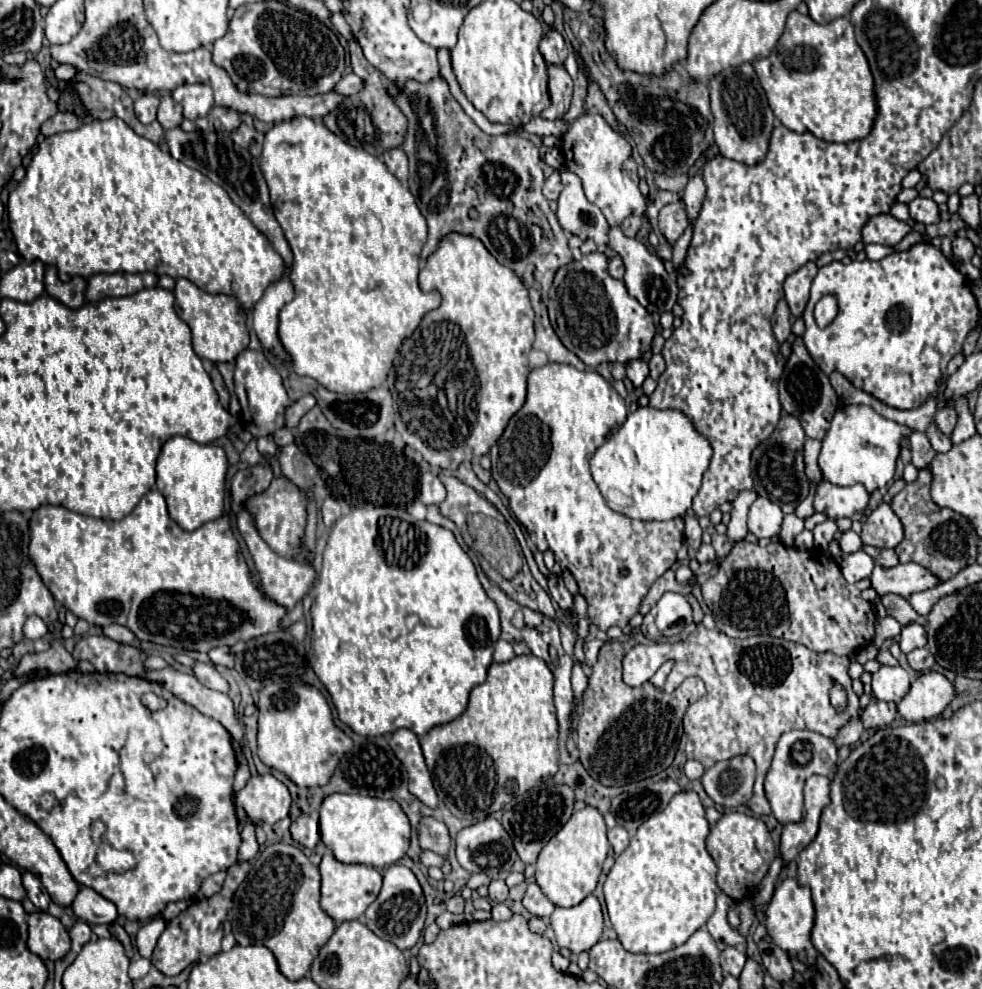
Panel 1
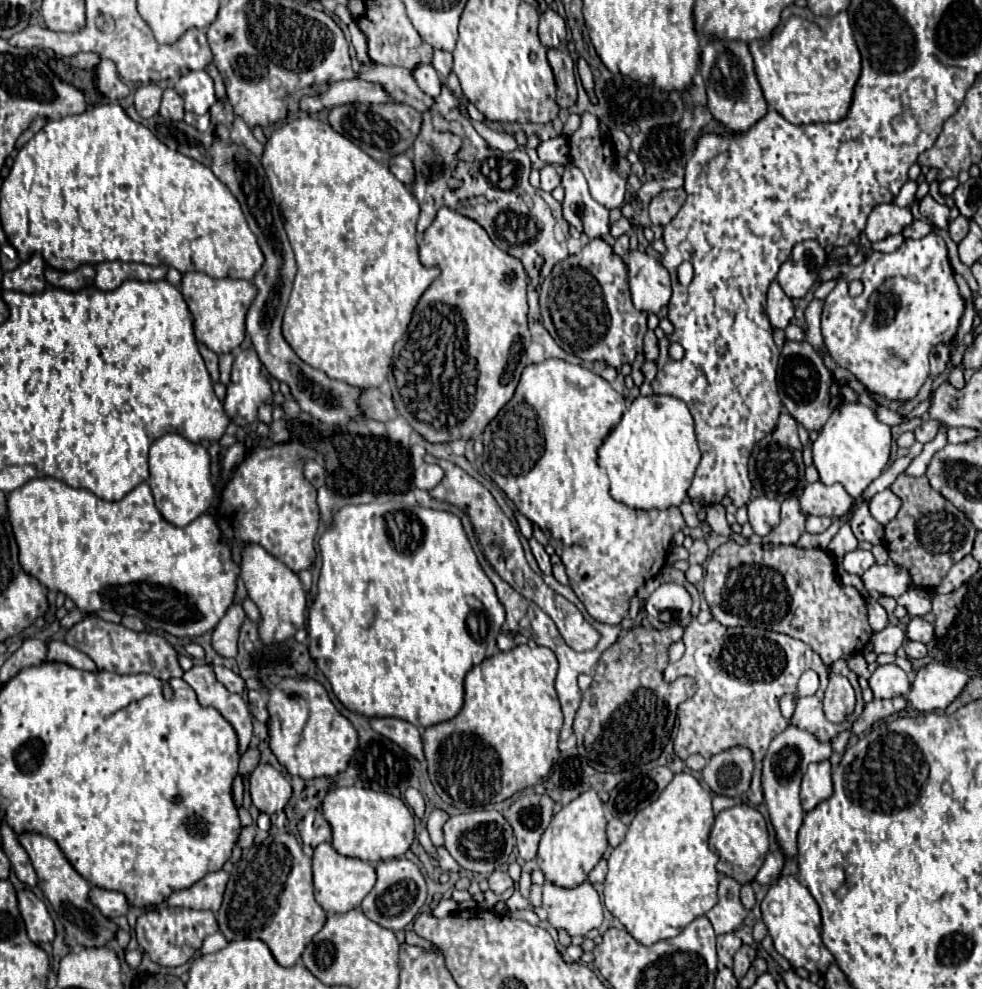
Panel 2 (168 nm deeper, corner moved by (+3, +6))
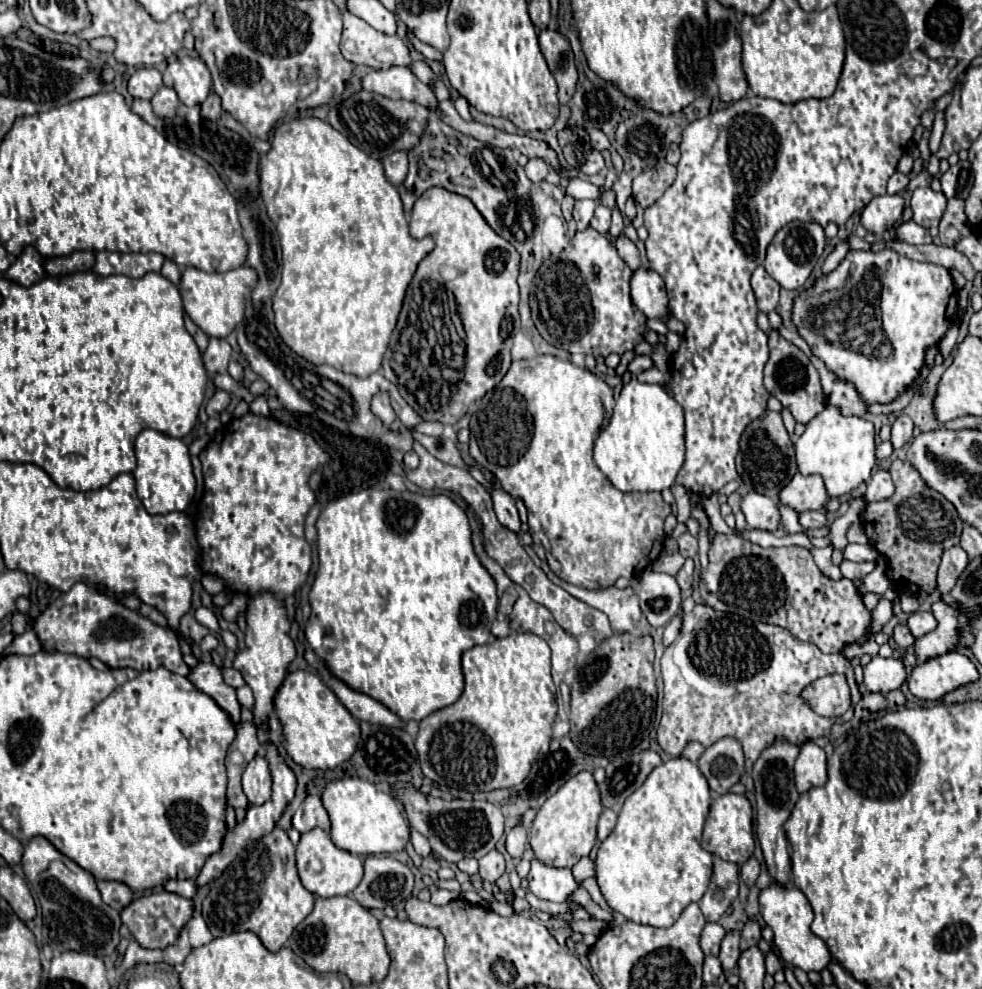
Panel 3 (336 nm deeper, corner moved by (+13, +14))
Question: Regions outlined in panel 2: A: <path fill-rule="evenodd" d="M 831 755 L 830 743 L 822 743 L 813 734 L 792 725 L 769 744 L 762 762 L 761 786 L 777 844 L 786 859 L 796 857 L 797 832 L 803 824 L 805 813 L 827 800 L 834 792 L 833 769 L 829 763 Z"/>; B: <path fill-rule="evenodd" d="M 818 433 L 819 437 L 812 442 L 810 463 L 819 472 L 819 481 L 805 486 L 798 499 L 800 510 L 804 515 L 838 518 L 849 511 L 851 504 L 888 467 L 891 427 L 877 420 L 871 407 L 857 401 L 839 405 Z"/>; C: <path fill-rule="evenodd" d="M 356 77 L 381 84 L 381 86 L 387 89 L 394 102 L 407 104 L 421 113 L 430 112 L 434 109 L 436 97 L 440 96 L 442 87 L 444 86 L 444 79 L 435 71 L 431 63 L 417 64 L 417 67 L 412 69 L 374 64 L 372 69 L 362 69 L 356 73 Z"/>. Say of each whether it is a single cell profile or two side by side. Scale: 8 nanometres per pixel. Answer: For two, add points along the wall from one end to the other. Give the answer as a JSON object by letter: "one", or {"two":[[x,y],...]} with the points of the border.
{"A":{"two":[[828,759],[811,762],[802,775],[799,786],[799,800],[805,812]]},"B":{"two":[[819,481],[825,484],[837,482],[855,499]]},"C":{"two":[[411,69],[410,73],[417,85],[435,99]]}}

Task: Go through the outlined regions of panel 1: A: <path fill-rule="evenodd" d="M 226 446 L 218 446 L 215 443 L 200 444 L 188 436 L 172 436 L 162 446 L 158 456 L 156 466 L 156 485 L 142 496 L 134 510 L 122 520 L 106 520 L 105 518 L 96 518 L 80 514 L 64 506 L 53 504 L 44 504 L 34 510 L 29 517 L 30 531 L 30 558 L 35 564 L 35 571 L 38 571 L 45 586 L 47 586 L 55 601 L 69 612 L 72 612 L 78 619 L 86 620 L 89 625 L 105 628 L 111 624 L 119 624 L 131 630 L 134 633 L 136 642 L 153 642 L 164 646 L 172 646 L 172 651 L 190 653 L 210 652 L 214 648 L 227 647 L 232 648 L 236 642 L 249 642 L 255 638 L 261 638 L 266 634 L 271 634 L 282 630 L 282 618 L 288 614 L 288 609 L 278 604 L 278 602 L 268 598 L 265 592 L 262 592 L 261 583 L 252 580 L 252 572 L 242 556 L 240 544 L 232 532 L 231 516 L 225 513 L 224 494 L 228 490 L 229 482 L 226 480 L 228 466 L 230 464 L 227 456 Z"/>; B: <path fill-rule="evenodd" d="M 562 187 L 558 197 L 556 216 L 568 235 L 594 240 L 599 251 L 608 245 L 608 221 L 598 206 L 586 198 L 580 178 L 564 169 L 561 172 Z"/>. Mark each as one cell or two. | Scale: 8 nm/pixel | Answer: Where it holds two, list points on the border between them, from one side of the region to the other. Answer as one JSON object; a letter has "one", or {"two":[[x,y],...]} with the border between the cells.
{"A":{"two":[[156,487],[165,499],[169,515],[188,531],[224,512]]},"B":"one"}

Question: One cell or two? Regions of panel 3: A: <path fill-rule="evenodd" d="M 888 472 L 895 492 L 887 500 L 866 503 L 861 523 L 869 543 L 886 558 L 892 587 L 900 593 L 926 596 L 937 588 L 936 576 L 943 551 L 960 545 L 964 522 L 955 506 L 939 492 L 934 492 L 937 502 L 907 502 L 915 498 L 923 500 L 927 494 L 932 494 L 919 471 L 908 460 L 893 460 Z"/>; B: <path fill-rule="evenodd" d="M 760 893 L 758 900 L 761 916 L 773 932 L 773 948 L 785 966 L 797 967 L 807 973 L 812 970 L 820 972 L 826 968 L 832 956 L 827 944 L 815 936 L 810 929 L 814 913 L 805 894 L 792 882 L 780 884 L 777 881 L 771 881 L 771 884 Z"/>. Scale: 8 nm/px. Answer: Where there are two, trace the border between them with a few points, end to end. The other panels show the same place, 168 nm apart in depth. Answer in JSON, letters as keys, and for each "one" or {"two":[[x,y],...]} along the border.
{"A":"one","B":"one"}

